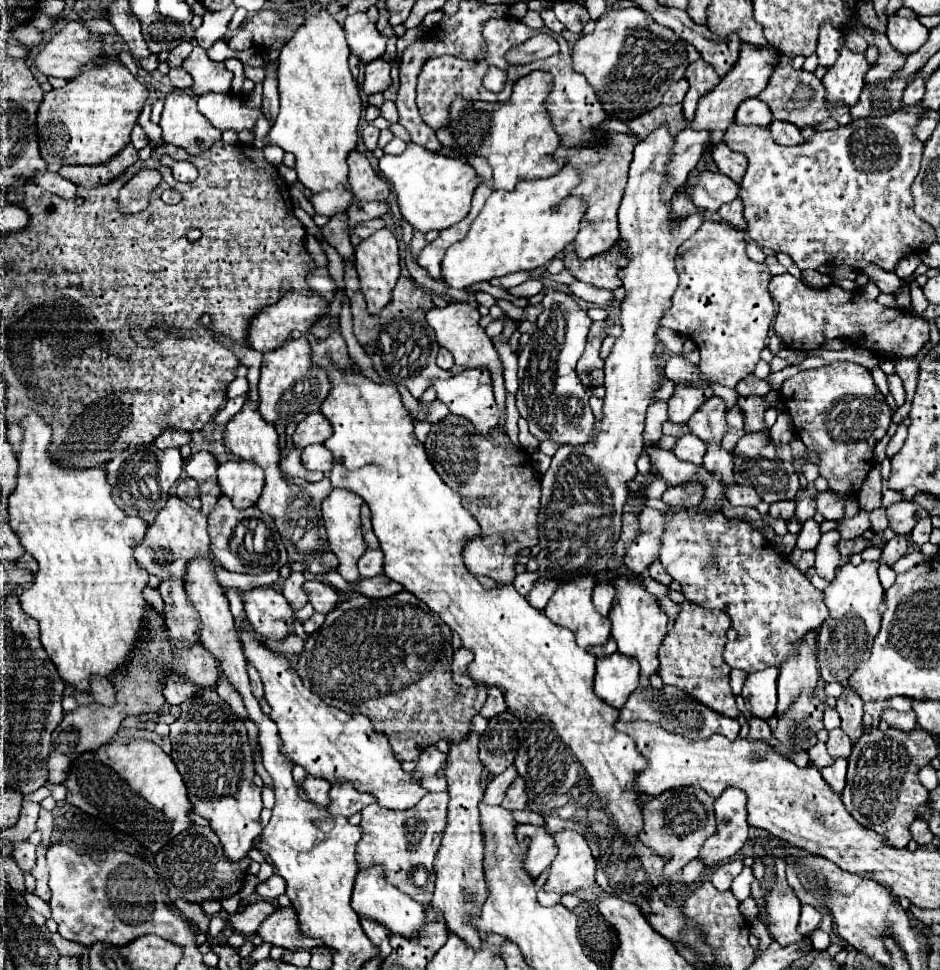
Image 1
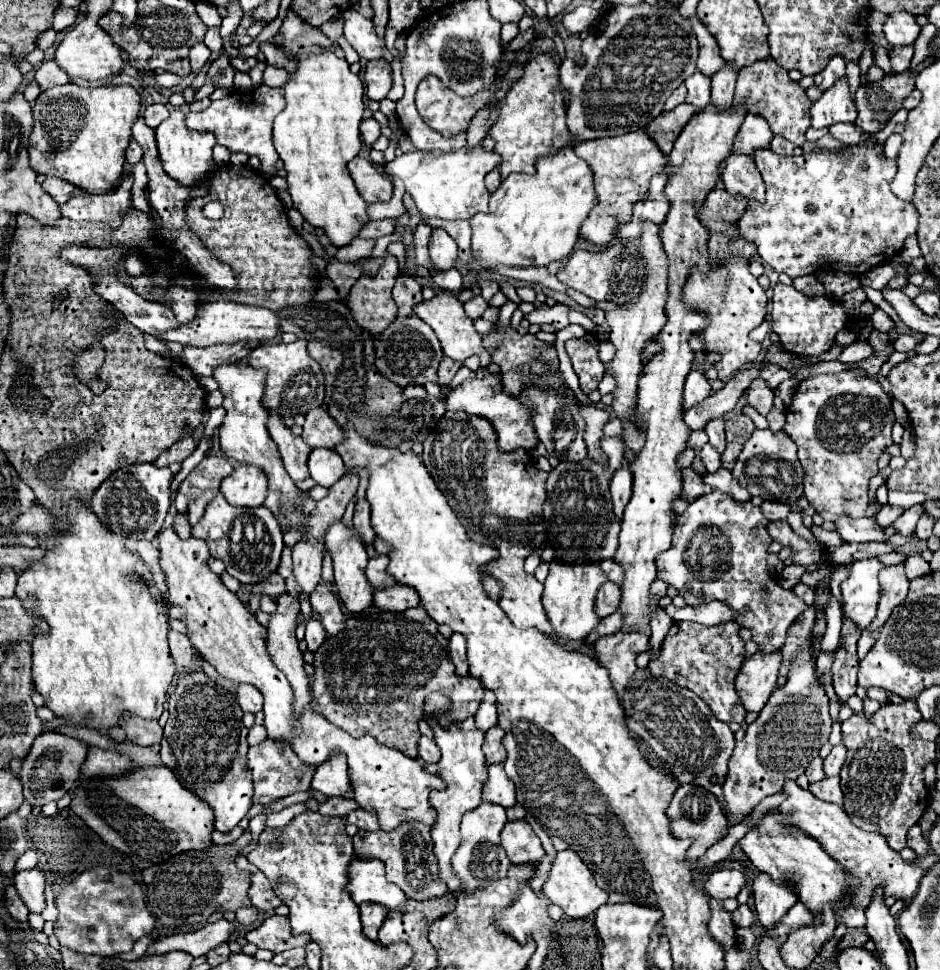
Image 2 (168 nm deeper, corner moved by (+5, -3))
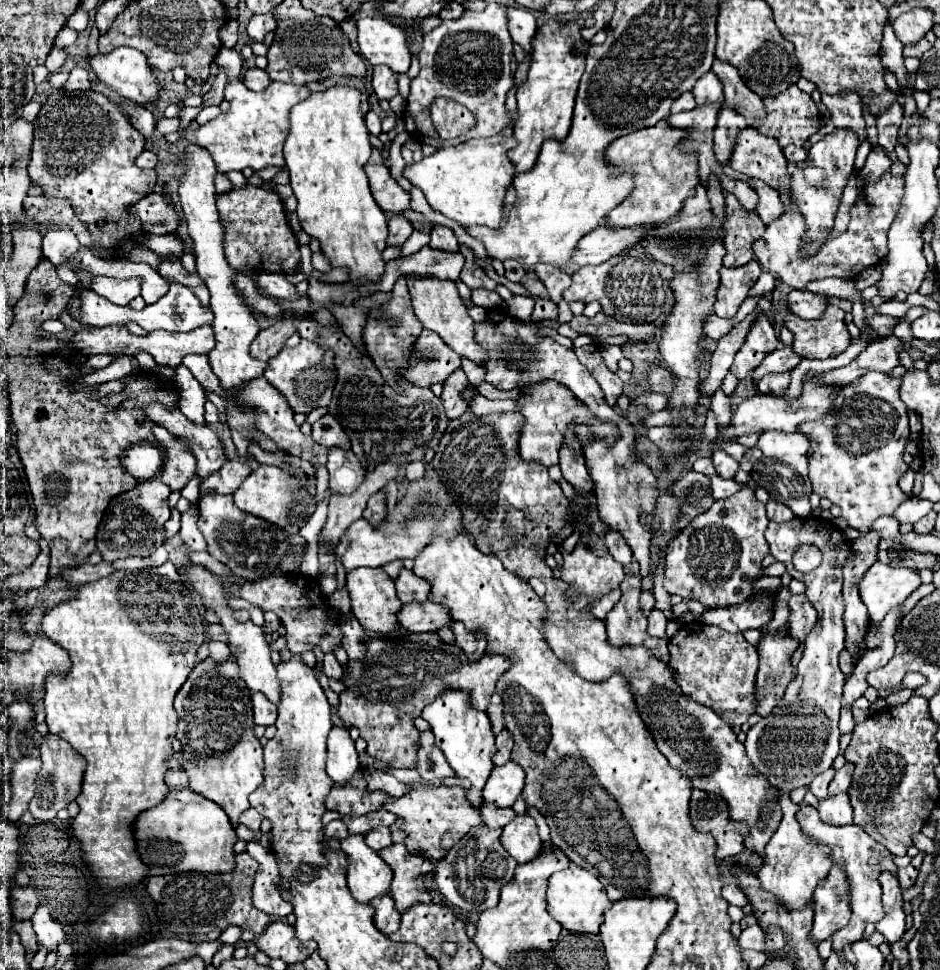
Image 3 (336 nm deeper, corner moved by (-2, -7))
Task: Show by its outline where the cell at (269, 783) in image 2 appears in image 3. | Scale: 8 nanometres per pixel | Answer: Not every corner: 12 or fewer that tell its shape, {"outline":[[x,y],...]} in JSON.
{"outline":[[300,656],[280,662],[276,736],[250,806],[286,880],[322,868],[332,708]]}

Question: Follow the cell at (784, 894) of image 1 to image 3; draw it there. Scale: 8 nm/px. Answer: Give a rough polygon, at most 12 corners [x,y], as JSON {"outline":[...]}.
{"outline":[[780,796],[758,878],[788,910],[806,906],[832,866],[802,834],[800,804]]}

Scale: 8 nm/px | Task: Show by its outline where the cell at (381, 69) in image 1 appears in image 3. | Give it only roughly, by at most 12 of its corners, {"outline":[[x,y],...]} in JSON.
{"outline":[[374,66],[372,88],[380,100],[398,94],[396,74]]}

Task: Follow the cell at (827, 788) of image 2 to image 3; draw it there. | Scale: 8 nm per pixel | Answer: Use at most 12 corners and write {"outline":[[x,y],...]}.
{"outline":[[848,794],[820,800],[818,814],[832,826],[852,824]]}

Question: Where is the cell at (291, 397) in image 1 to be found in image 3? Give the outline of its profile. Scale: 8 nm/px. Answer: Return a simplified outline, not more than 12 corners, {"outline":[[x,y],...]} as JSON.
{"outline":[[302,338],[264,370],[294,412],[328,406],[334,352]]}

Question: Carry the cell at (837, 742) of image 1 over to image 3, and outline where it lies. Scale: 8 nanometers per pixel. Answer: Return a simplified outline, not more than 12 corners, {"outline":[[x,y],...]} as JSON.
{"outline":[[852,764],[840,768],[830,782],[828,794],[848,792],[852,784]]}

